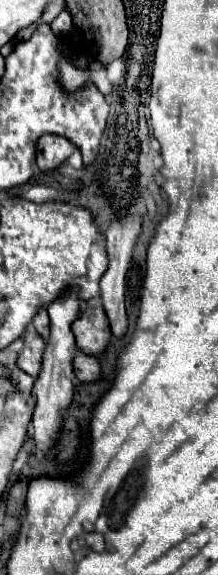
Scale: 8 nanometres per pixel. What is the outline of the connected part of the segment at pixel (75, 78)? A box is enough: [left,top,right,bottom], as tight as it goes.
[61,61,89,91]

